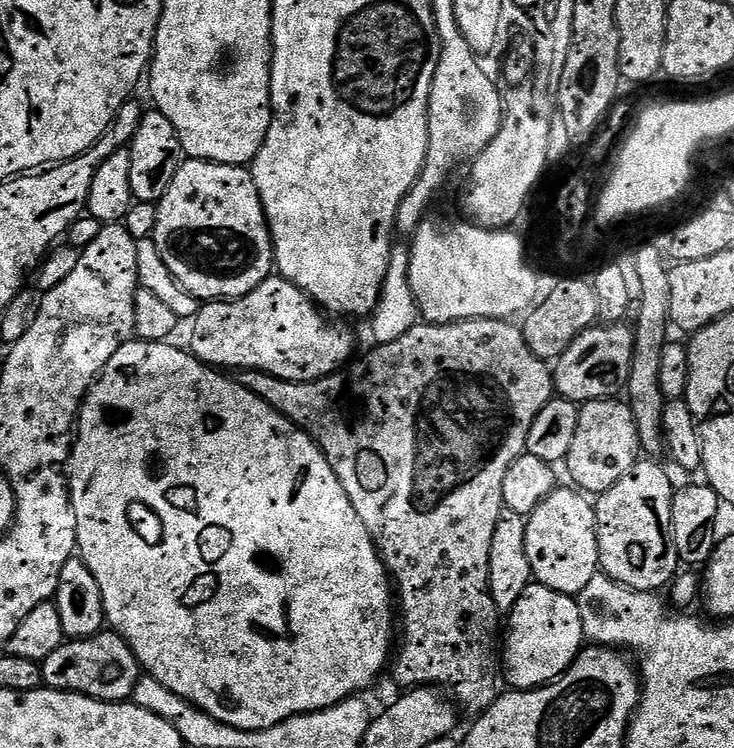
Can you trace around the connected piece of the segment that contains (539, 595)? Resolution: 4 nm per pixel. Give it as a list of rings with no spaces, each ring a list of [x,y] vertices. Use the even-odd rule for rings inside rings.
[[[529,584],[509,612],[508,619],[502,642],[501,675],[508,684],[506,686],[513,691],[528,691],[552,683],[583,651],[586,637],[579,601],[560,591],[550,590],[545,584]]]

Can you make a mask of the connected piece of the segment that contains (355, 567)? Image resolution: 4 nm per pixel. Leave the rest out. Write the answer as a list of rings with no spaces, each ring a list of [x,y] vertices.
[[[133,338],[124,344],[110,358],[108,365],[104,367],[100,377],[96,379],[92,389],[88,392],[80,406],[78,423],[74,429],[74,443],[72,446],[72,458],[68,474],[68,494],[72,497],[72,513],[76,519],[76,546],[79,559],[90,566],[90,574],[98,581],[98,590],[102,590],[102,602],[104,603],[104,618],[107,627],[116,635],[121,636],[130,646],[130,650],[136,655],[141,669],[147,675],[153,676],[166,690],[174,690],[178,698],[188,700],[194,707],[202,709],[210,718],[222,722],[226,726],[234,726],[238,730],[253,732],[254,730],[266,730],[278,722],[286,722],[290,718],[300,716],[304,712],[317,712],[326,710],[343,700],[349,700],[351,696],[357,695],[359,688],[368,688],[380,676],[380,671],[387,669],[390,664],[390,657],[394,652],[392,644],[392,612],[394,616],[394,584],[388,575],[388,567],[384,559],[380,557],[376,543],[372,541],[372,535],[362,526],[362,518],[358,518],[358,510],[350,502],[346,490],[342,490],[342,482],[334,474],[330,462],[324,456],[324,451],[319,448],[313,440],[304,433],[297,424],[291,424],[282,413],[276,412],[265,400],[258,398],[250,390],[246,390],[235,379],[227,380],[227,375],[221,374],[217,369],[203,364],[195,356],[175,348],[172,342],[150,342]]]

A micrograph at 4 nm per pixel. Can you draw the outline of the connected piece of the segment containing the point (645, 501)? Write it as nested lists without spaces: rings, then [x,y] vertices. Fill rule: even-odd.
[[[637,459],[635,466],[622,474],[610,490],[599,493],[594,504],[599,571],[636,592],[659,593],[660,588],[667,589],[682,568],[672,525],[674,483],[667,470],[656,463],[660,462]]]

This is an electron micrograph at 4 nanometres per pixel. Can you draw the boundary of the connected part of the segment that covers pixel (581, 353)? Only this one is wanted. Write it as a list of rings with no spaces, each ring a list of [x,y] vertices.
[[[608,322],[603,326],[587,328],[572,343],[570,350],[566,350],[566,354],[555,361],[555,395],[565,400],[575,400],[577,405],[586,404],[590,400],[619,397],[628,386],[635,341],[633,329],[624,322]]]

